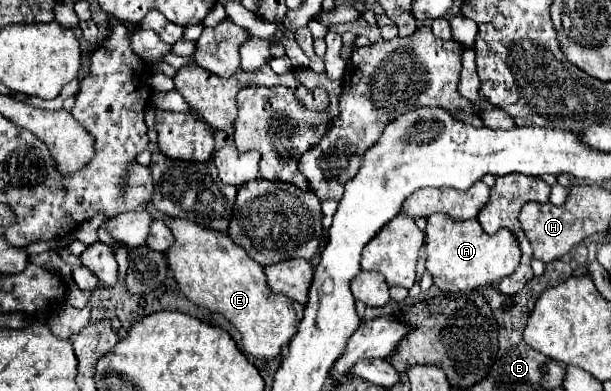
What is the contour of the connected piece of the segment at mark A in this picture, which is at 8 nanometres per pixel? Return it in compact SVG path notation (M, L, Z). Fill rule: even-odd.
M431 214L427 218L425 248L427 270L431 272L433 282L447 292L465 292L491 286L493 282L513 274L521 258L519 244L507 228L501 228L495 234L485 234L475 218L453 222L445 214Z

